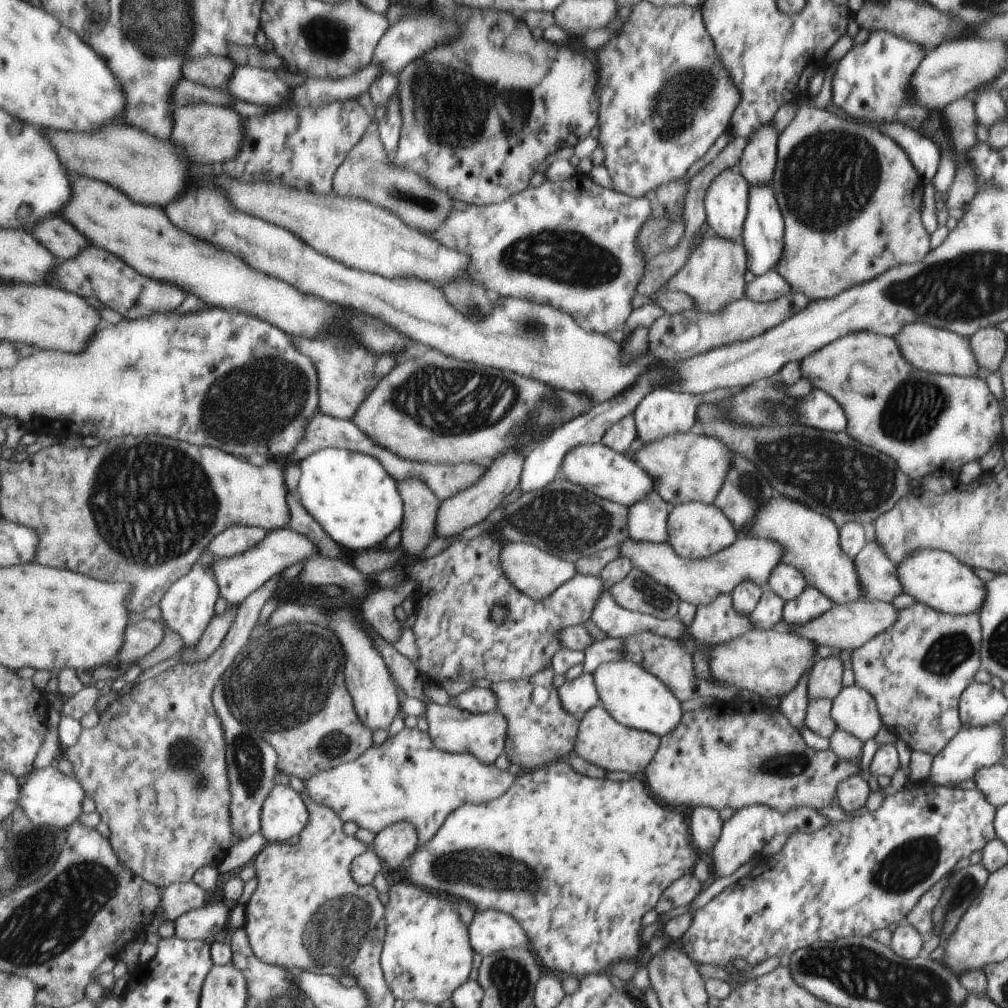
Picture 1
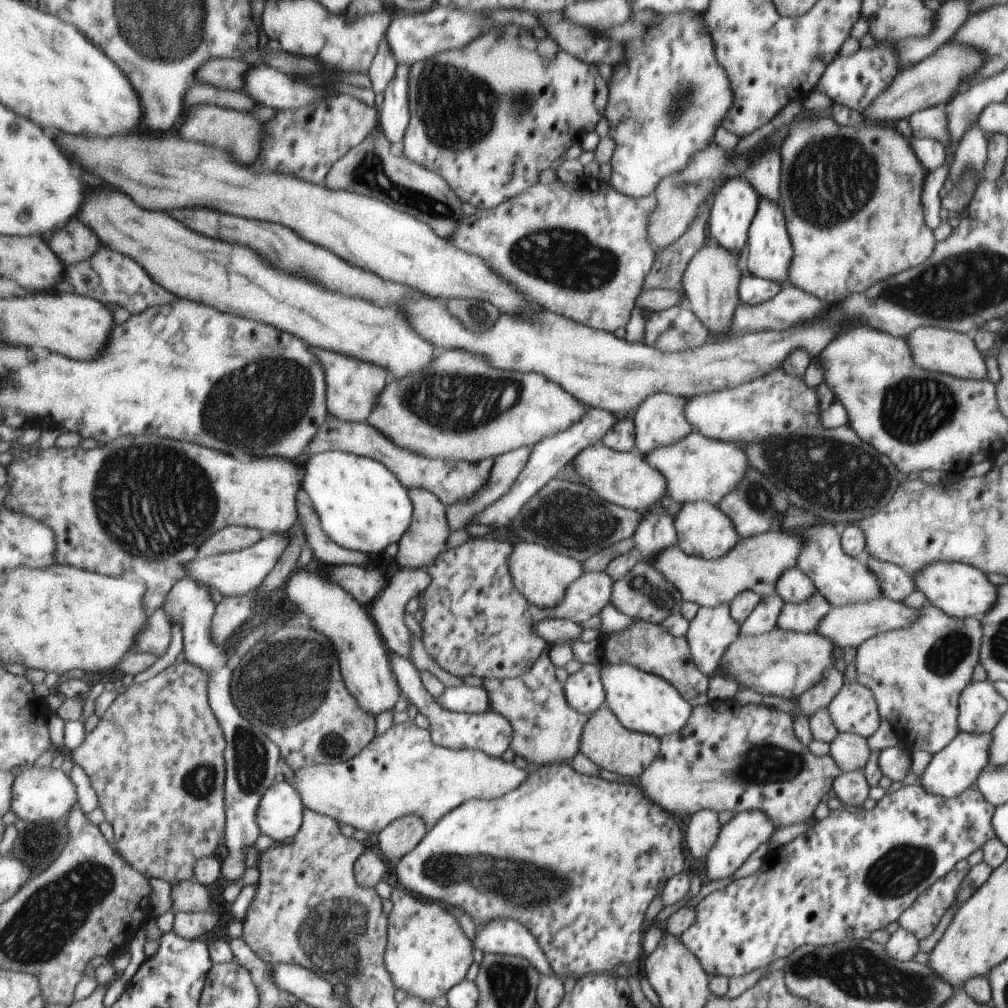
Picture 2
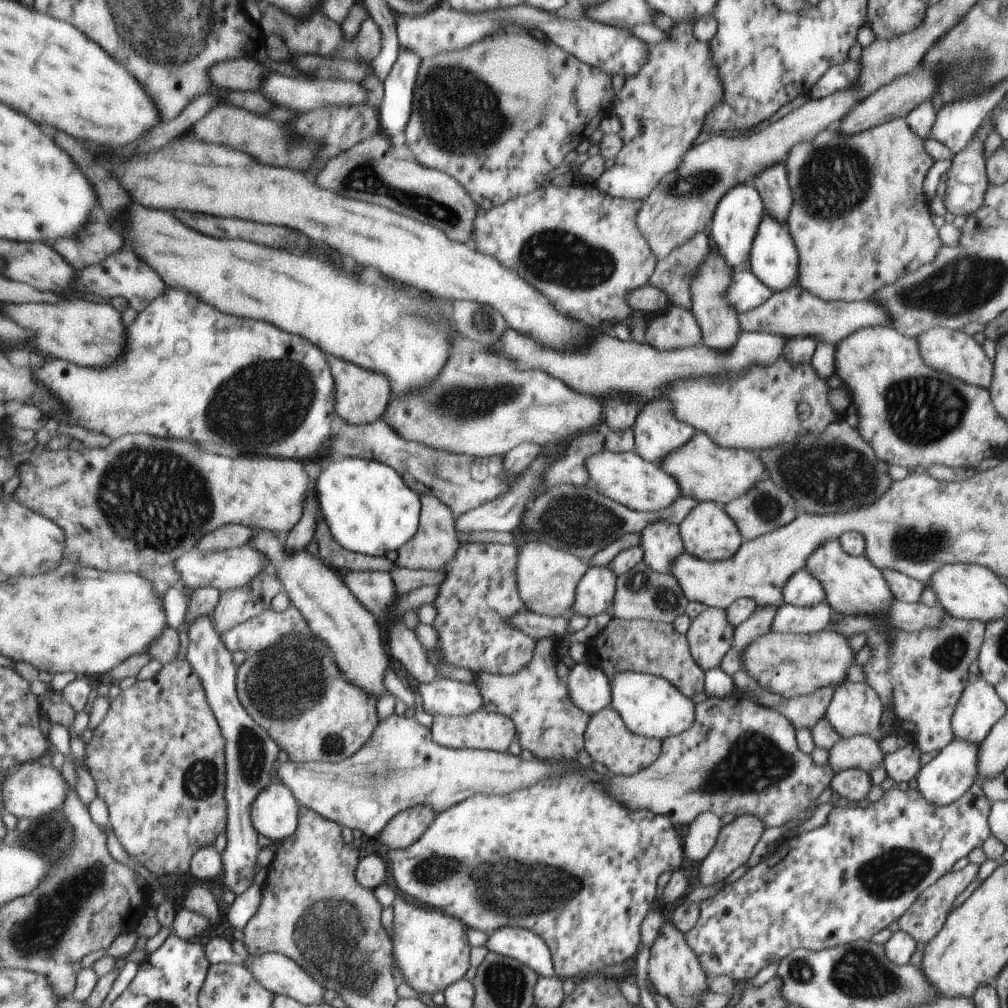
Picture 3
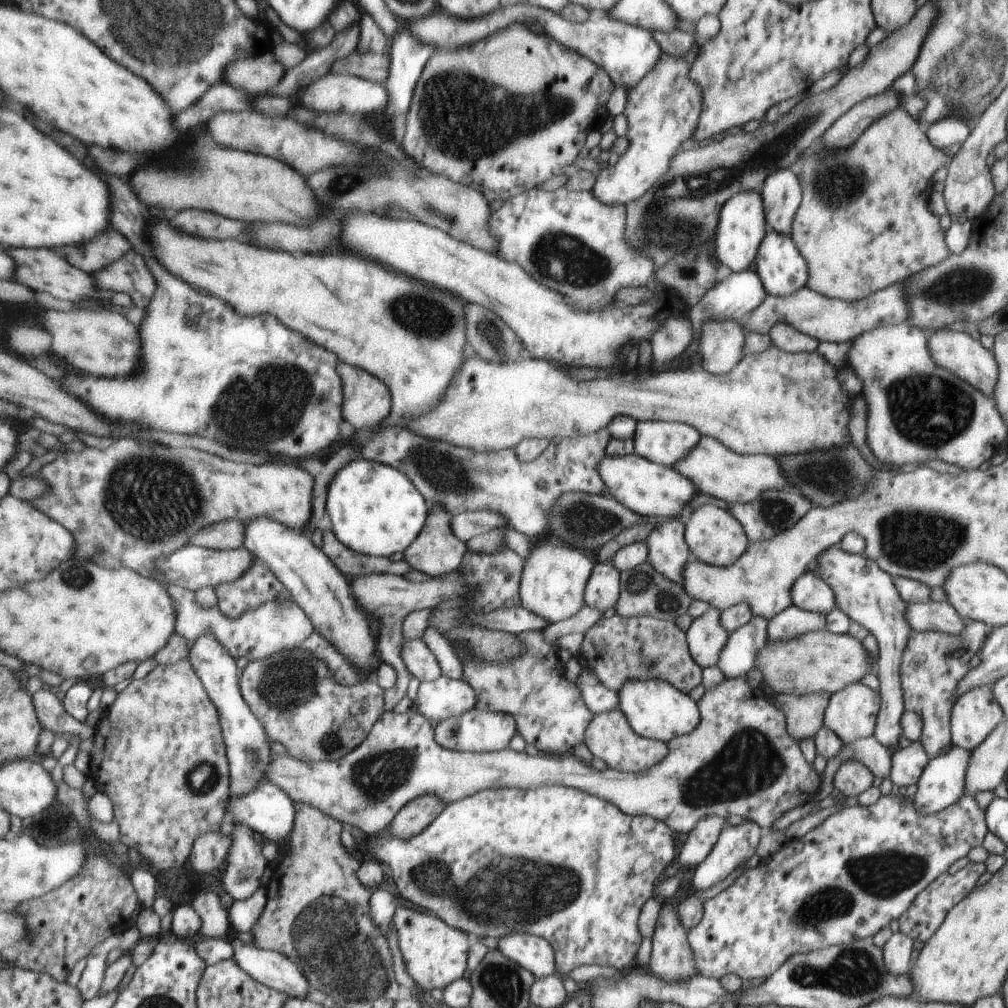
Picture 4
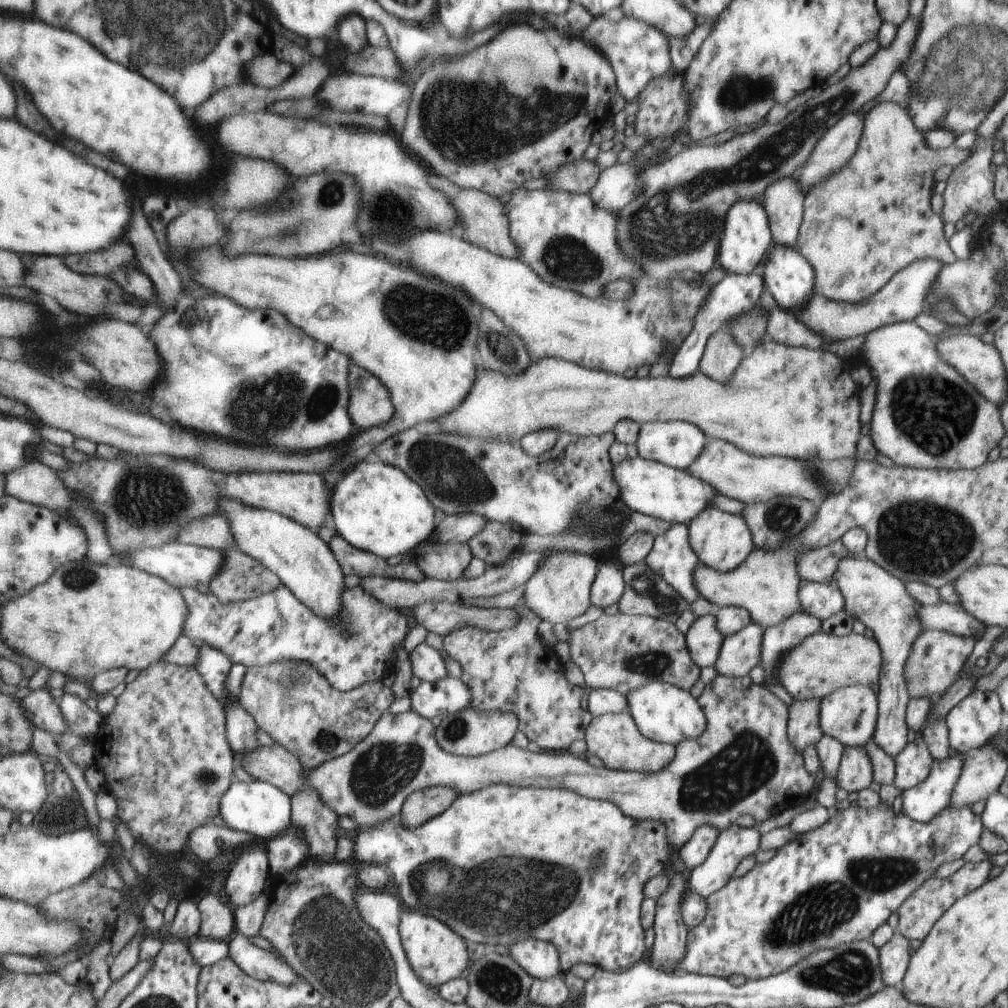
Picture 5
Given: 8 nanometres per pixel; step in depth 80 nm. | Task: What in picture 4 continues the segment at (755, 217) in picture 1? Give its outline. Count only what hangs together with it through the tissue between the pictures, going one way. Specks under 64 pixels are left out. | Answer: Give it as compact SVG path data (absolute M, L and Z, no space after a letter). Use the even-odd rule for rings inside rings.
M770 229L770 238L758 254L756 272L768 295L783 297L805 288L808 267L790 235Z

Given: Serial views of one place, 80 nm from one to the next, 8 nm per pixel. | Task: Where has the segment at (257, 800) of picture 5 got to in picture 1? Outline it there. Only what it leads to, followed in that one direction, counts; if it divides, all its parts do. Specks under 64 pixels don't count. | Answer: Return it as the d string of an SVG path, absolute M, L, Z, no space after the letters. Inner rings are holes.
M278 785L266 801L263 814L263 833L272 843L296 841L311 821L306 795L292 786Z

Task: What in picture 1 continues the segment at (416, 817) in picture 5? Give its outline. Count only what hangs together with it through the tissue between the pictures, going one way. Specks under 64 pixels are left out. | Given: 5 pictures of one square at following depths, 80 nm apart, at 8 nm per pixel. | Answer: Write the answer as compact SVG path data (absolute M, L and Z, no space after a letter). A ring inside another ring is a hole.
M400 821L378 833L370 845L383 864L392 870L405 866L417 848L417 829L409 822Z

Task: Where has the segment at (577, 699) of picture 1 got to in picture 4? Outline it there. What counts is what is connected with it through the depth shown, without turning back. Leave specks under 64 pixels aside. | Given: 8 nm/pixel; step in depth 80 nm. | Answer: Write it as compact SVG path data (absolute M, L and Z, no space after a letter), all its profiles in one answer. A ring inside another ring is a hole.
M582 668L574 684L581 692L582 702L585 702L588 710L595 715L618 708L618 693L606 688L592 671Z

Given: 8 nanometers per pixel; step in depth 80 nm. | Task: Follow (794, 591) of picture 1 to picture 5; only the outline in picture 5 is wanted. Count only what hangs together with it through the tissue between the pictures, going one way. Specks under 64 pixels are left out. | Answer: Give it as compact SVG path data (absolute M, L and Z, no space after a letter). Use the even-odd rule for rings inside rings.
M801 581L800 599L802 610L821 621L844 610L844 597L834 584Z

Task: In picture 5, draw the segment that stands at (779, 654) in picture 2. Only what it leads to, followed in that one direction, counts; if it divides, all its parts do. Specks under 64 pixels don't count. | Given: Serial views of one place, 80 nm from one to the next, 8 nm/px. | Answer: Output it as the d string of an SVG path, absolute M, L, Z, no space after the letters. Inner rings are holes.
M820 630L806 637L781 658L777 682L786 688L794 700L822 699L842 687L878 683L882 664L884 655L875 639L853 632L840 637Z

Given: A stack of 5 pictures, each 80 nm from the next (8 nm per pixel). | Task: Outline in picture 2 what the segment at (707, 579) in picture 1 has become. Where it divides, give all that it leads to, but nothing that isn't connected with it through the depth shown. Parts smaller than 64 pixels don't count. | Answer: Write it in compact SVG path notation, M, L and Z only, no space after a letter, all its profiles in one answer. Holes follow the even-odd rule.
M774 528L758 536L741 539L732 552L720 559L687 555L674 545L648 563L681 592L684 601L699 604L700 607L715 607L729 603L746 589L754 591L761 598L772 596L776 593L776 584L782 574L798 566L798 558L805 546L805 535Z

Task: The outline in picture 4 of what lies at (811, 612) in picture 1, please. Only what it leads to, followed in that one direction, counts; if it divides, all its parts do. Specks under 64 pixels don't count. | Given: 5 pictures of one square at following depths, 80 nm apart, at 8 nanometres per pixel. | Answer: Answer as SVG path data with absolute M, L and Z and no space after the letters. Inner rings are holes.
M792 604L767 624L768 641L788 641L826 627L826 613L802 610Z

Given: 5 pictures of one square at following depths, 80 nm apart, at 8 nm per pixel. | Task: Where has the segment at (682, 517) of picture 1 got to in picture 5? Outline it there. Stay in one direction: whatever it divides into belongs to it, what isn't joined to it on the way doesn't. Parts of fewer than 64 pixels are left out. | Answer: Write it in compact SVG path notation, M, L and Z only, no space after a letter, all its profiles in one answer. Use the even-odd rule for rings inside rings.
M710 506L693 518L688 524L689 542L700 559L700 564L719 571L731 571L742 564L756 548L752 531L741 515L733 515L718 507Z

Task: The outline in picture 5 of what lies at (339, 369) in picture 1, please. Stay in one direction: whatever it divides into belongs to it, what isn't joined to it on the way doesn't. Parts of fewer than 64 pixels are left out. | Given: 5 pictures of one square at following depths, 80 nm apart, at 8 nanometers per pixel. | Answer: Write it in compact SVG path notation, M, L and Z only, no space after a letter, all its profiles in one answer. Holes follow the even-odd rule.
M354 364L354 370L350 370L350 382L352 402L349 411L354 414L354 422L360 430L380 426L392 418L391 391L377 375Z

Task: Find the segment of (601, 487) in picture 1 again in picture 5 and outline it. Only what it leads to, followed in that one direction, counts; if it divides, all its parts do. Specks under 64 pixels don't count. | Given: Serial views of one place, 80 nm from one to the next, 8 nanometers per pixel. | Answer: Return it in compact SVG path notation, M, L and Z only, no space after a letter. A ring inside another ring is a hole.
M636 458L613 463L613 479L619 488L618 501L631 512L642 513L669 523L688 526L702 510L711 506L711 498L718 495L709 483L691 475L687 470L666 466L658 460Z

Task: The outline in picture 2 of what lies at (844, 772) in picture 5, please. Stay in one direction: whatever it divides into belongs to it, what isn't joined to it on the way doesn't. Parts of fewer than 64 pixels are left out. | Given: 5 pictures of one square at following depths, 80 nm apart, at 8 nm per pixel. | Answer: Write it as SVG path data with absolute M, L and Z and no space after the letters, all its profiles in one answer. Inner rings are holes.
M858 769L858 772L842 773L833 782L831 799L833 803L846 808L862 808L864 800L868 798L868 790L870 790L870 786L864 778L864 772L862 769Z

